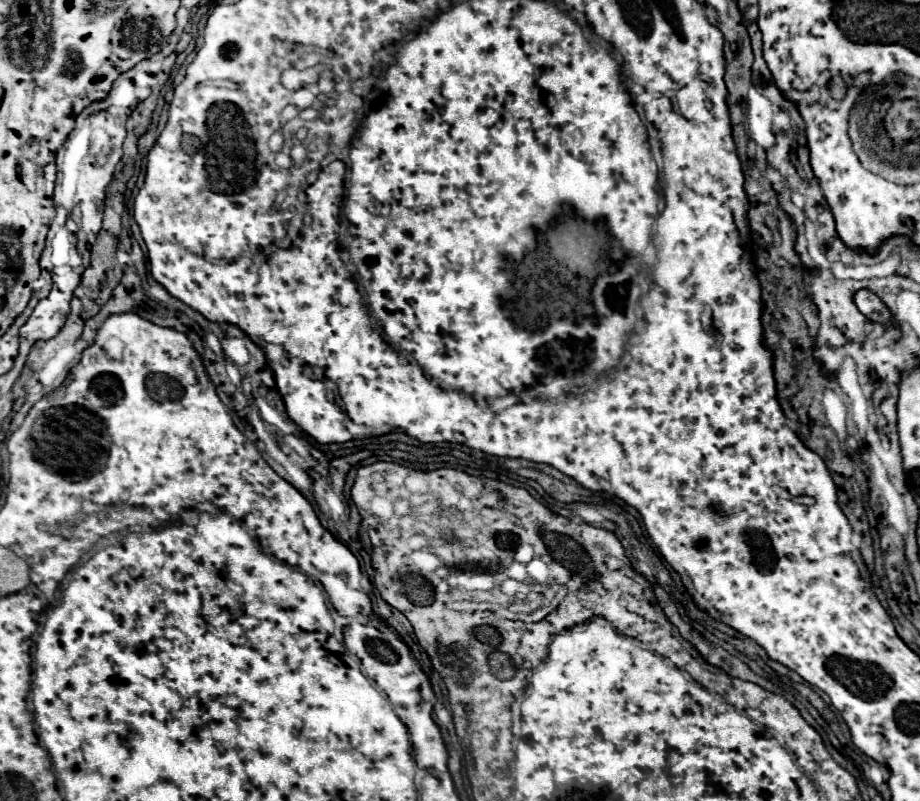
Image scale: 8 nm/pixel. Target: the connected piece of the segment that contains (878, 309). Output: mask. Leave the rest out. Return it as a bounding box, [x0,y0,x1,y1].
[854,288,892,324]

